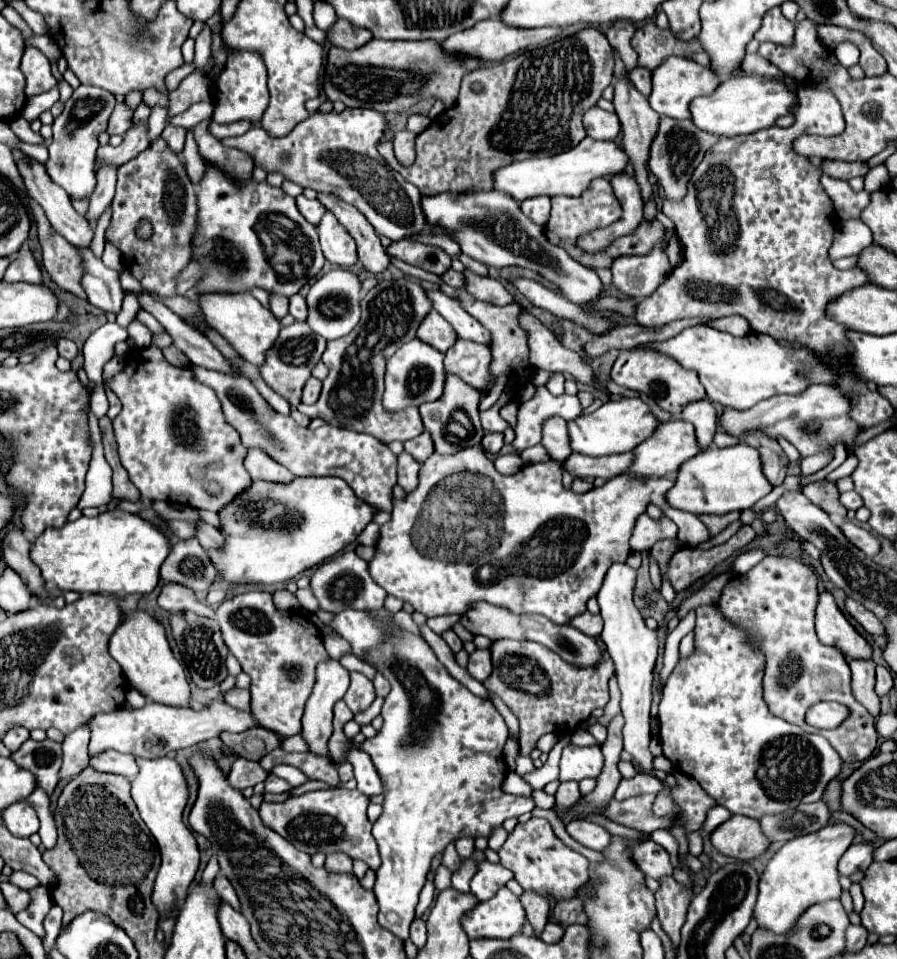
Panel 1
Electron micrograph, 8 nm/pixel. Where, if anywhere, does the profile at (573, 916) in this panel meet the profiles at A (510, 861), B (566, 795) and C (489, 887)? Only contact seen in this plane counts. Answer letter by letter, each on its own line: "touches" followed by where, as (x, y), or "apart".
A: touches (571, 897)
B: apart
C: apart

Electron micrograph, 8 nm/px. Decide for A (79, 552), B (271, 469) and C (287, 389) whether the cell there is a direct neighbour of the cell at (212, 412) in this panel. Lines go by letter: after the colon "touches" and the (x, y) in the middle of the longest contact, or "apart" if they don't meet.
A: touches (127, 511)
B: touches (245, 467)
C: apart

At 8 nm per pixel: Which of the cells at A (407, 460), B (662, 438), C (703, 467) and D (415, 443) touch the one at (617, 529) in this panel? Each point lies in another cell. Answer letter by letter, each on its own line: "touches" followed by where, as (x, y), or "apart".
A: touches (418, 480)
B: touches (649, 477)
C: touches (676, 508)
D: touches (426, 458)

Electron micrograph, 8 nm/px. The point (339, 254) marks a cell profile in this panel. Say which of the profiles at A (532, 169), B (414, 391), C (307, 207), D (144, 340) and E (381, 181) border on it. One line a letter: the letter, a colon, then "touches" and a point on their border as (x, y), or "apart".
A: apart
B: apart
C: touches (320, 218)
D: apart
E: apart

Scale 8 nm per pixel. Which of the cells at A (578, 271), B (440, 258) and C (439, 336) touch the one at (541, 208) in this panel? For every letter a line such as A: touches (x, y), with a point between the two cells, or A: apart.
A: touches (529, 217)
B: apart
C: apart

